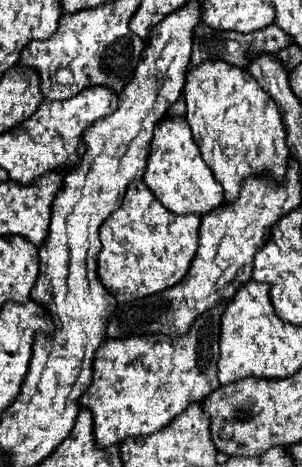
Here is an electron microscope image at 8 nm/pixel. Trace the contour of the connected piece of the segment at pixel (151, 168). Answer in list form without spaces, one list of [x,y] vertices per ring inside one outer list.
[[[166,116],[154,128],[148,166],[142,180],[150,188],[150,192],[162,202],[162,206],[174,214],[204,216],[224,202],[222,186],[216,182],[212,170],[202,160],[200,150],[192,140],[186,118],[180,116]]]

